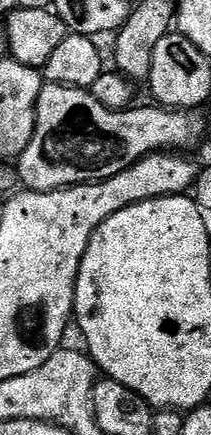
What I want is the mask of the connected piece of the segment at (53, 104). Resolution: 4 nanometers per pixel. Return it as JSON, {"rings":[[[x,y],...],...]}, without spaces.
{"rings":[[[49,83],[48,85],[45,85],[39,93],[37,124],[35,125],[33,140],[30,141],[30,145],[26,147],[26,151],[23,152],[19,158],[19,164],[21,164],[21,167],[19,166],[20,182],[22,184],[25,183],[24,186],[30,191],[58,191],[60,187],[71,187],[78,183],[100,183],[111,177],[115,177],[119,173],[123,173],[128,167],[135,165],[138,159],[144,159],[146,155],[169,153],[174,149],[185,149],[181,147],[187,146],[193,139],[193,123],[189,120],[190,116],[186,114],[186,112],[178,111],[176,109],[166,109],[160,105],[152,106],[153,107],[134,106],[132,109],[113,111],[110,108],[105,108],[88,90],[80,87],[64,87],[58,83]]]}

